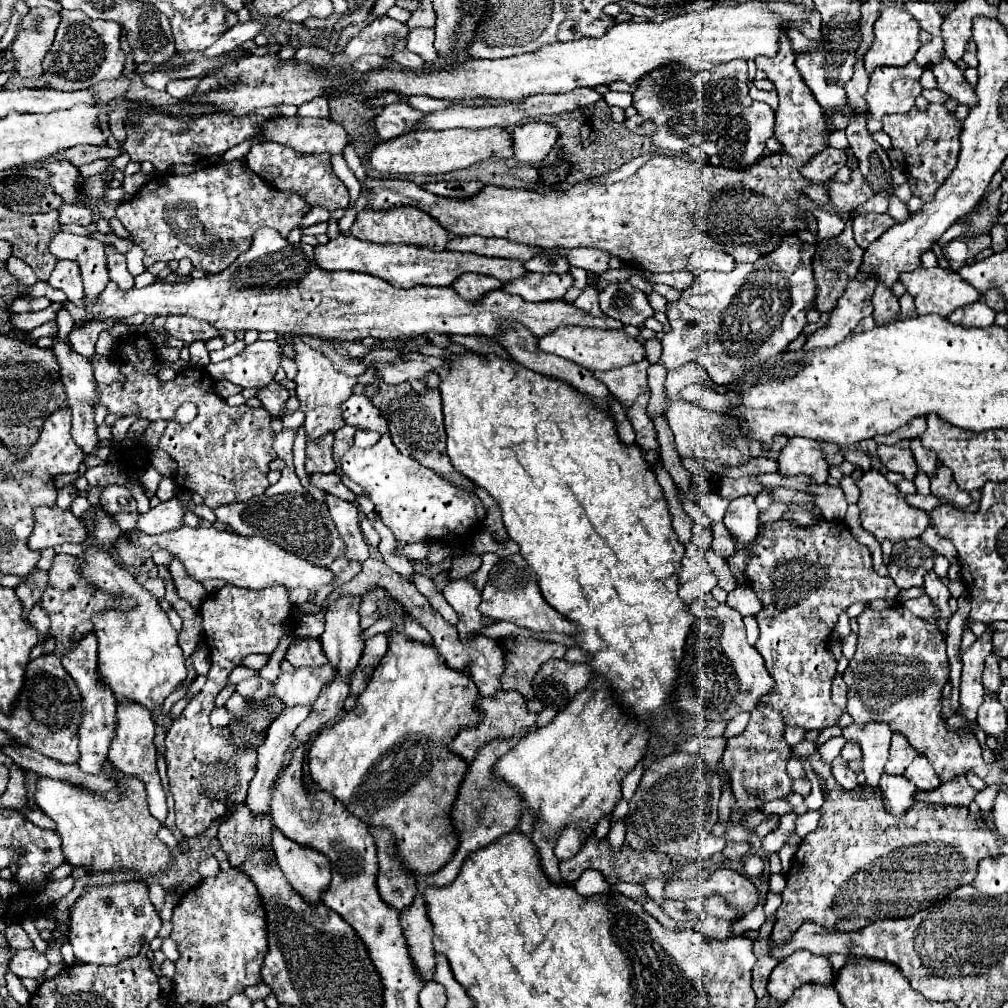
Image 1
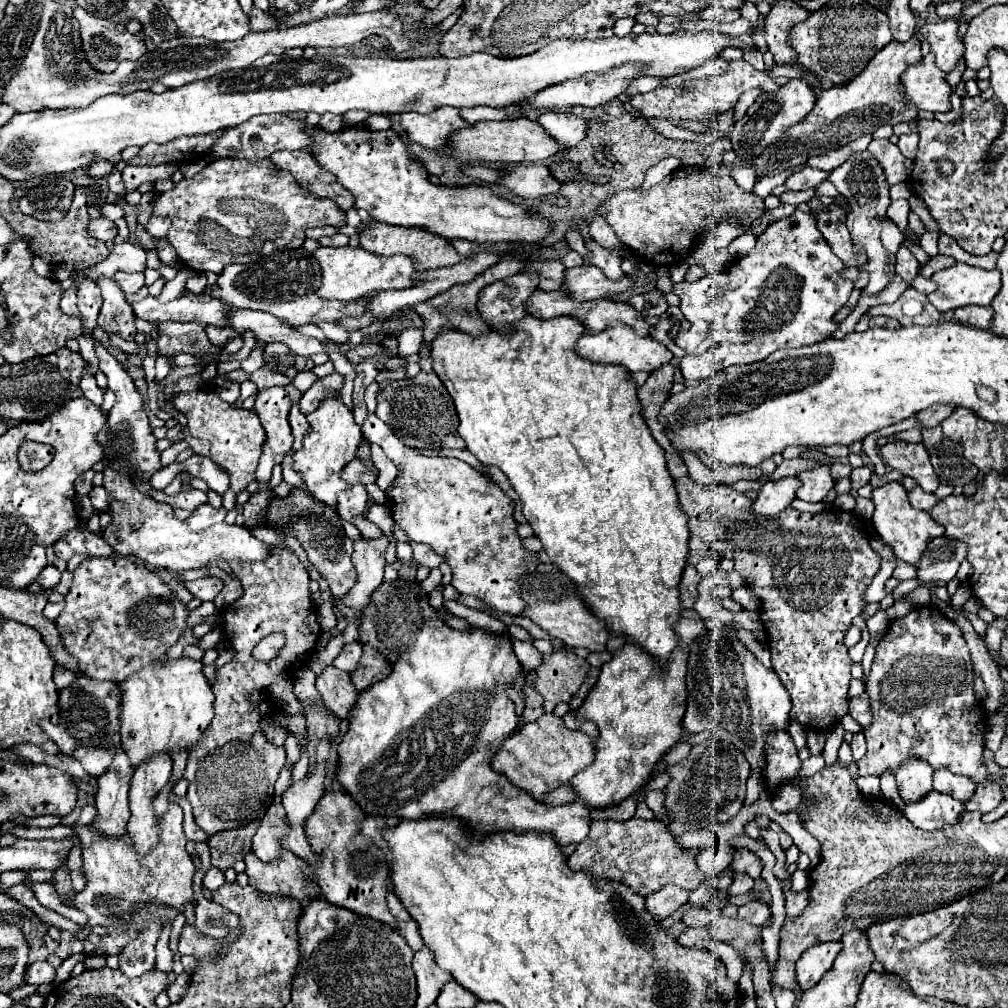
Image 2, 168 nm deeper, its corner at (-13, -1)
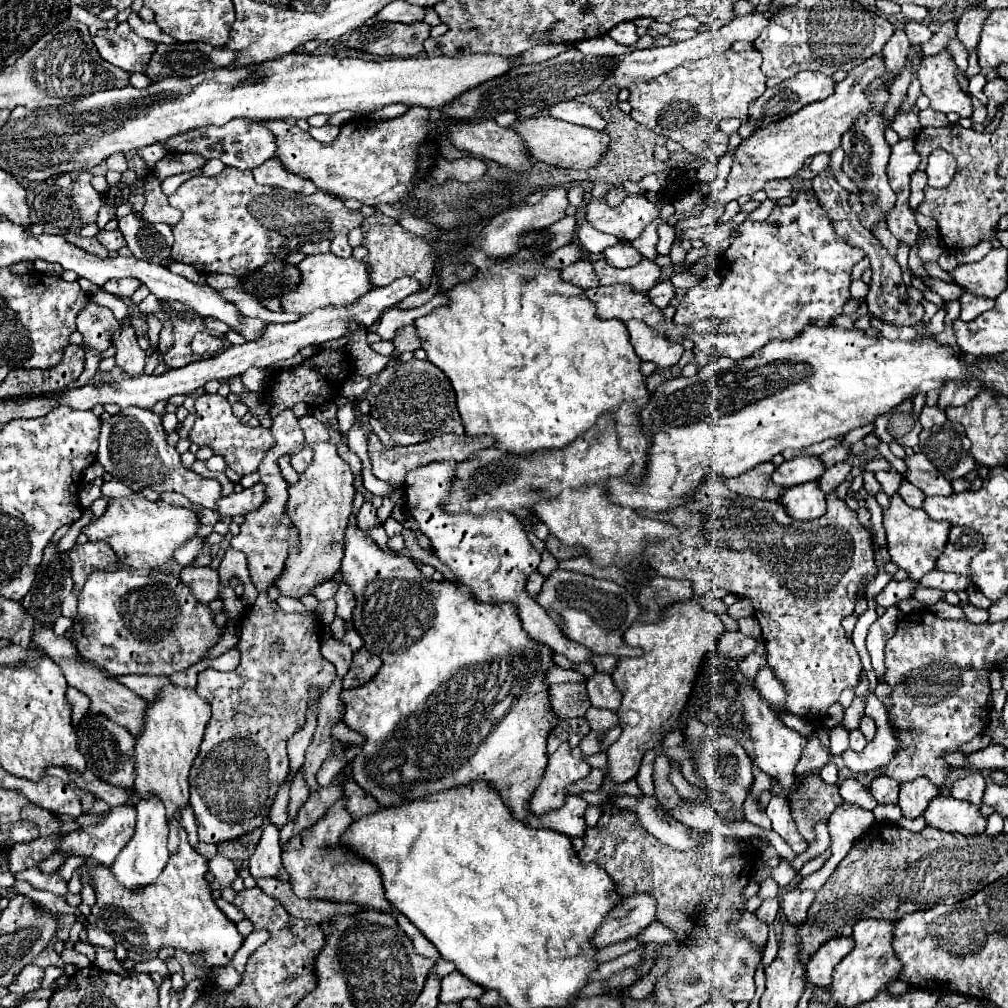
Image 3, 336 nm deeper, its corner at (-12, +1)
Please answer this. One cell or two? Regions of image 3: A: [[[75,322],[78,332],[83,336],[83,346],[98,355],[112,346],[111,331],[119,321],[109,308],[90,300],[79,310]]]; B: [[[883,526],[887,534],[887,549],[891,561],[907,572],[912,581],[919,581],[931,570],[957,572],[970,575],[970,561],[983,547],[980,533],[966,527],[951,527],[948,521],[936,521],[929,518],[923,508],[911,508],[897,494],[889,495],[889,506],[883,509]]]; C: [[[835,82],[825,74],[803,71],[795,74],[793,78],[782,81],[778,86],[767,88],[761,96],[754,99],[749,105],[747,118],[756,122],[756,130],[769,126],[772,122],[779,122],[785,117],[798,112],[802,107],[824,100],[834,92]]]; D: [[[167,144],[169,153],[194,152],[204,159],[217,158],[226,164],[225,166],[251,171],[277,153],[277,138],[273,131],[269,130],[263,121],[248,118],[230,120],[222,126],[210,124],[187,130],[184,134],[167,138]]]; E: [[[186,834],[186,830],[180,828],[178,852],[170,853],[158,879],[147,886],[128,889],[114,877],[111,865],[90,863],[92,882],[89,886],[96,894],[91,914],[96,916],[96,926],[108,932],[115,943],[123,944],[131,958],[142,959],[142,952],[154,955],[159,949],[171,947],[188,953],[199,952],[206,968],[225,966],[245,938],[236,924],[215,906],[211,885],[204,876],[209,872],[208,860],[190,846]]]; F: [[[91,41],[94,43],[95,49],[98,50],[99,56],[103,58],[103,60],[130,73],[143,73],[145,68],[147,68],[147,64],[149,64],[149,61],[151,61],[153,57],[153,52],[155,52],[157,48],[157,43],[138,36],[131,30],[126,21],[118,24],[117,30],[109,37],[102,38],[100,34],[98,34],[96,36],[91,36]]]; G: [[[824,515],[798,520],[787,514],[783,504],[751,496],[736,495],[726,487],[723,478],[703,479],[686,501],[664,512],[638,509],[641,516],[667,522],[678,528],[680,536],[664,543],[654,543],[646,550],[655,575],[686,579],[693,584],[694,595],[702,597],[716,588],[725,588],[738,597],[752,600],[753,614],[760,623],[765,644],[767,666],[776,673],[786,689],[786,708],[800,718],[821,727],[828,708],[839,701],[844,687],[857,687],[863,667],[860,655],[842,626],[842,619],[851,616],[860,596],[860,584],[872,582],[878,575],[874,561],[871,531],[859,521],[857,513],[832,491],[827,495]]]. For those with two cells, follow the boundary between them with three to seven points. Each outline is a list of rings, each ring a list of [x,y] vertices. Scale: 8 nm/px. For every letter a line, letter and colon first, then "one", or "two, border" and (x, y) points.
A: one
B: two, border (951, 527), (942, 551), (935, 559), (935, 568)
C: one
D: one
E: one
F: one
G: one

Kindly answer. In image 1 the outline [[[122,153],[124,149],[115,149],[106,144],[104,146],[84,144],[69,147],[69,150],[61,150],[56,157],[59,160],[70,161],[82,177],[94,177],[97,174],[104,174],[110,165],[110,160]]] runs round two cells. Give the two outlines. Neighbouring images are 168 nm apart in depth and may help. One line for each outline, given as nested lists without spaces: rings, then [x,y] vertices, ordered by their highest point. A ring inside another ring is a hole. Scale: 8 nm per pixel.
[[[84,144],[81,146],[69,147],[69,150],[61,150],[57,154],[59,160],[70,161],[76,168],[92,163],[100,159],[112,160],[124,153],[124,149],[115,149],[104,144],[104,146],[95,146]]]
[[[98,159],[92,163],[82,165],[77,169],[79,171],[79,175],[82,175],[82,177],[94,177],[94,175],[97,174],[104,174],[110,165],[110,162],[111,161],[107,159]]]

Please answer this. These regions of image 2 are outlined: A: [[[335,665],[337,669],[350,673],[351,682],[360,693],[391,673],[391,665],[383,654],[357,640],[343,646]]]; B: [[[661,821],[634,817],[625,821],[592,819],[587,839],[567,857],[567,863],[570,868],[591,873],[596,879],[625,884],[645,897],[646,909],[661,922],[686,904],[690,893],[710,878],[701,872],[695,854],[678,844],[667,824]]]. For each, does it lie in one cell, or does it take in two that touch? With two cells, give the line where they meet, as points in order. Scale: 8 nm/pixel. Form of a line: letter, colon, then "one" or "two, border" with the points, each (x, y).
A: two, border (362, 643), (360, 657), (354, 670), (350, 673)
B: two, border (690, 892), (676, 884), (667, 883), (645, 897)

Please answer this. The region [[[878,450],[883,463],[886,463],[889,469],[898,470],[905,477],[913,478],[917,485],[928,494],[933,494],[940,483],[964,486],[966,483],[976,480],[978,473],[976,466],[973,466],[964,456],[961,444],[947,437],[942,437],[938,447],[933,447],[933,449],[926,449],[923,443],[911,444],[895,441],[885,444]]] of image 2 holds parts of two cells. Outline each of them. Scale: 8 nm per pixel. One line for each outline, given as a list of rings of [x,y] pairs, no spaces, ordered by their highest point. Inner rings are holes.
[[[942,437],[938,447],[928,449],[928,453],[931,465],[941,484],[964,486],[976,480],[977,468],[964,456],[961,444]]]
[[[889,442],[878,448],[883,463],[889,469],[902,472],[905,477],[913,478],[917,485],[928,494],[933,494],[940,480],[931,465],[928,449],[923,443]]]

